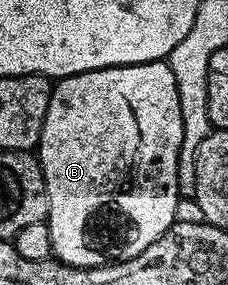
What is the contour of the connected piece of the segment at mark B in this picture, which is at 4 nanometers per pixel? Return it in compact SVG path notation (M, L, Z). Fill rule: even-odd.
M166 60L150 61L140 65L114 65L108 69L94 69L56 80L51 90L49 111L45 111L45 123L41 127L41 139L37 146L39 166L43 169L45 187L49 195L46 223L49 227L54 260L63 261L73 267L97 267L107 265L110 261L133 259L133 255L141 255L141 251L145 251L149 243L155 243L165 231L169 231L169 227L176 222L175 212L180 198L177 187L177 167L182 138L183 124L181 123L181 103L177 99L177 83Z

